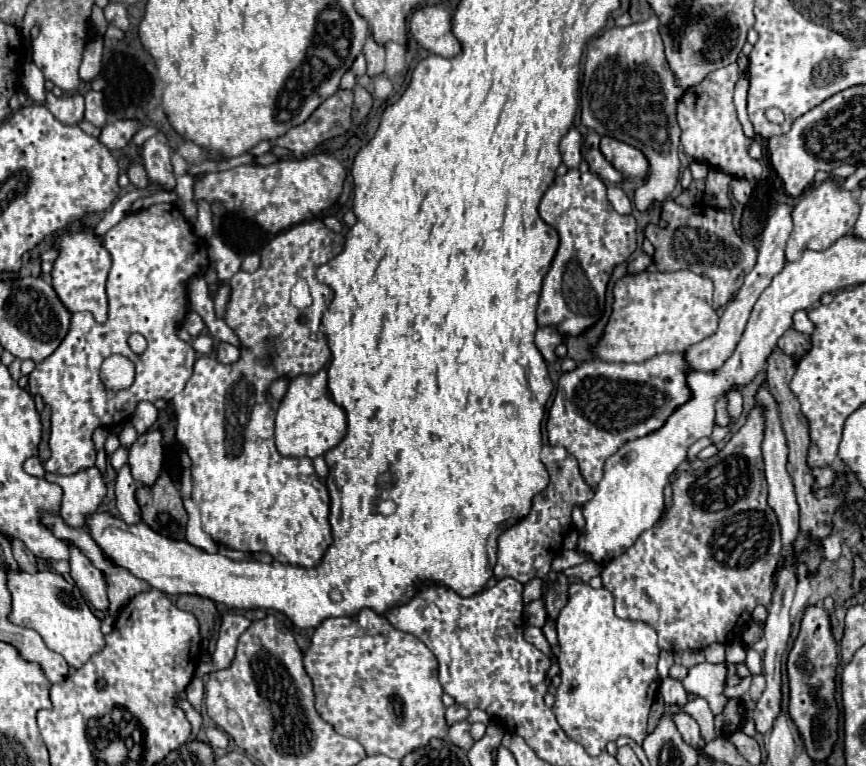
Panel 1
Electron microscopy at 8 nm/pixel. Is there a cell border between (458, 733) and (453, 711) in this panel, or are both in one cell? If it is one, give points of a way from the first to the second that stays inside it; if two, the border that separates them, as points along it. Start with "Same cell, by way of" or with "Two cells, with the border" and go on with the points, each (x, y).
Two cells, with the border (450, 727), (453, 726), (453, 724), (456, 724), (457, 722), (462, 722), (463, 720), (467, 719)

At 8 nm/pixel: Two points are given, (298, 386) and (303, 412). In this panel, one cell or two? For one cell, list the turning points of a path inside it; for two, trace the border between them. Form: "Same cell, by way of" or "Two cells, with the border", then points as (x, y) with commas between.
Same cell, by way of (303, 407)

